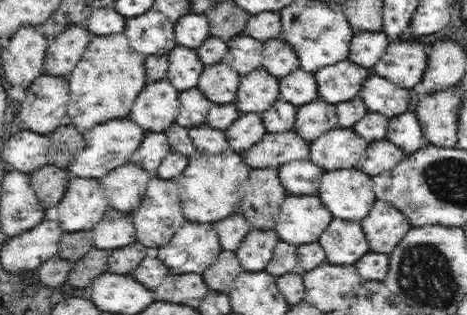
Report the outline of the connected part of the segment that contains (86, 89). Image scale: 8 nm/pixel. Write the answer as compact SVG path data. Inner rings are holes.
M124 31L106 36L92 35L84 57L67 78L70 84L67 121L83 134L96 125L128 117L137 95L147 85L146 57L129 46Z

